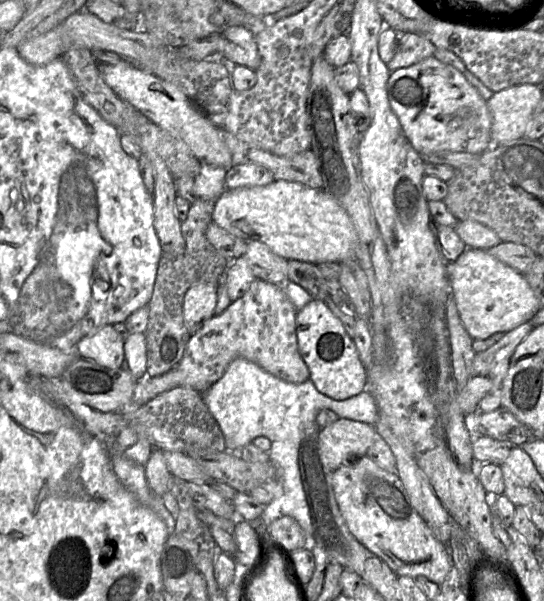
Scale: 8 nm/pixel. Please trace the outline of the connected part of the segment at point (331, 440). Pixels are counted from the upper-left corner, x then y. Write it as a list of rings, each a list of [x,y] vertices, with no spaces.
[[[338,418],[319,432],[321,458],[332,470],[350,465],[367,454],[376,433],[374,425]]]

